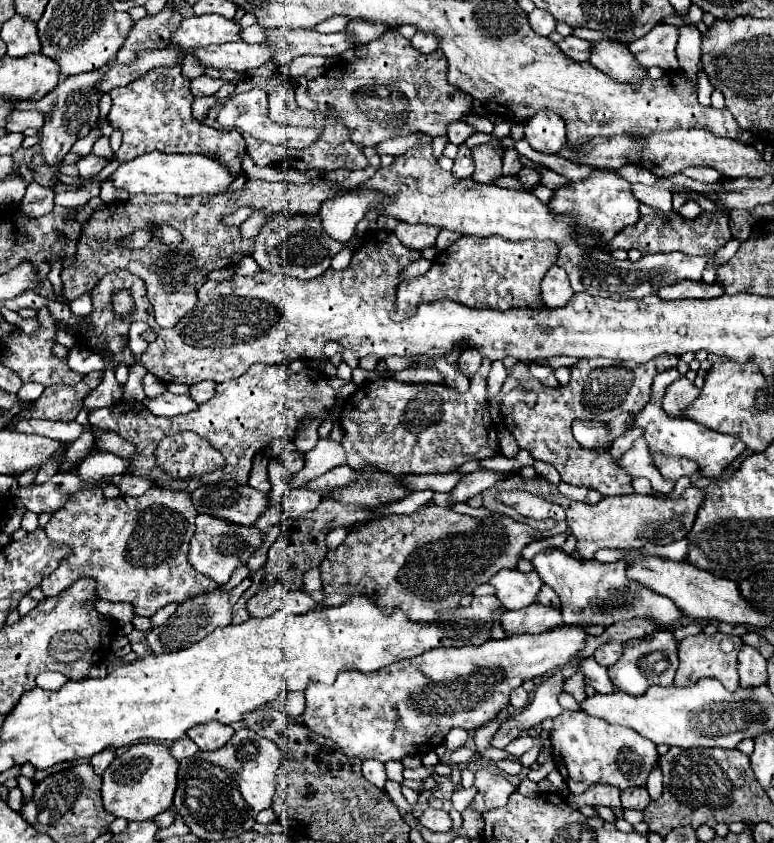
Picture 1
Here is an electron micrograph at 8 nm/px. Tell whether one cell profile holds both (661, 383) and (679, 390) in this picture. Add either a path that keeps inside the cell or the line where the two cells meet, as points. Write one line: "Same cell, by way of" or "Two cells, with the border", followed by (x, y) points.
Two cells, with the border (682, 375), (681, 378), (667, 386), (662, 399), (662, 407), (669, 416), (678, 417), (683, 415)

